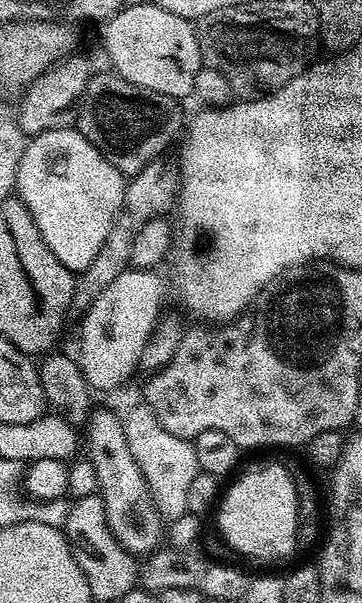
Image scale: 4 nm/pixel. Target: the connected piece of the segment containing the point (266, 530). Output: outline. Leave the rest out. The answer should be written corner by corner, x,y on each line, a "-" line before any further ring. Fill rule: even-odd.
283,463
264,464
261,468
243,472
231,481
233,484
229,488
227,485
223,489
218,500
215,516
225,542
234,551
253,556
256,560
280,560
297,551
298,498
296,483
287,467

